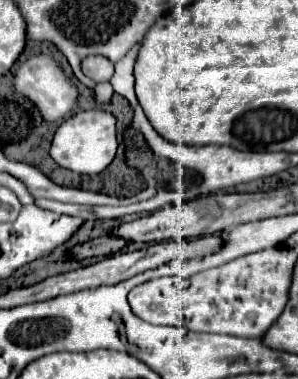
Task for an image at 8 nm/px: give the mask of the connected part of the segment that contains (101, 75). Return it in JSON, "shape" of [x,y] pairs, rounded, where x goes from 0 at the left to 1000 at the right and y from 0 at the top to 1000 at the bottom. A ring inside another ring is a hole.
{"shape":[[[292,150],[272,177],[279,177],[279,193],[292,203],[305,203],[312,214],[326,214],[326,219],[366,214],[379,203],[379,193],[386,193],[379,161],[352,156],[352,150]]]}

